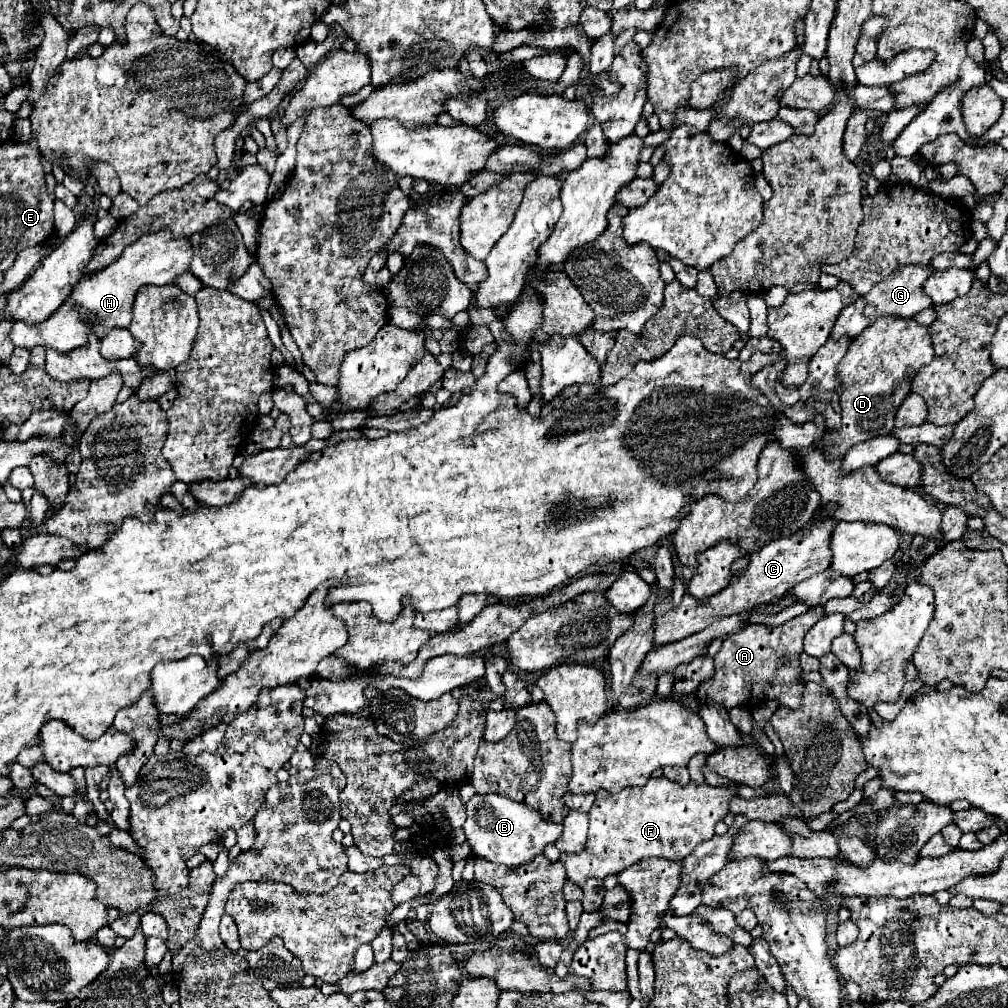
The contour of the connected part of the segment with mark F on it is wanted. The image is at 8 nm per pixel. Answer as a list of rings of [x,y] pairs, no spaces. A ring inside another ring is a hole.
[[[650,778],[648,784],[622,788],[616,796],[610,794],[608,790],[598,790],[596,802],[588,812],[590,830],[586,848],[582,850],[582,854],[560,854],[558,860],[566,870],[566,878],[576,886],[584,886],[588,878],[606,878],[608,874],[618,874],[628,866],[640,862],[642,858],[656,856],[656,858],[682,860],[694,850],[696,844],[710,840],[714,836],[714,826],[718,820],[724,818],[724,814],[728,812],[728,802],[734,796],[736,796],[736,784],[732,788],[708,786],[708,784],[678,786],[668,778]]]

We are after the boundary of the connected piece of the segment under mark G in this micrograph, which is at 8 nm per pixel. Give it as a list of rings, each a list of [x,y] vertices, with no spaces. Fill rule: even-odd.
[[[900,266],[898,270],[894,270],[894,274],[890,274],[886,280],[878,282],[872,286],[872,290],[866,296],[860,296],[854,304],[846,306],[834,328],[830,338],[856,338],[858,334],[862,334],[862,330],[866,330],[866,326],[874,324],[878,318],[882,316],[898,316],[898,318],[910,318],[916,312],[930,308],[932,302],[926,294],[922,294],[922,282],[934,272],[932,266]]]

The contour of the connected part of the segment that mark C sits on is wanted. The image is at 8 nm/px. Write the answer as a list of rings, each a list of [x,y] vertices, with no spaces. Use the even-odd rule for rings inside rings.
[[[828,518],[822,522],[814,522],[812,526],[808,526],[806,532],[796,532],[794,536],[768,542],[758,554],[750,556],[750,564],[744,570],[730,576],[726,588],[722,588],[718,594],[712,594],[710,598],[694,600],[692,596],[684,594],[678,608],[672,608],[664,614],[654,614],[654,646],[664,646],[666,642],[678,642],[686,636],[692,636],[722,616],[750,610],[756,604],[774,602],[782,594],[786,594],[794,584],[826,570],[830,566],[828,542],[834,526],[836,520]]]

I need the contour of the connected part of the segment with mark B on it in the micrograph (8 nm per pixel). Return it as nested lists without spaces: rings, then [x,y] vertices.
[[[474,794],[466,804],[466,814],[468,814],[468,818],[464,824],[464,834],[466,834],[466,840],[472,848],[472,852],[480,858],[486,858],[490,862],[504,864],[504,866],[520,866],[524,862],[530,862],[536,854],[542,854],[546,844],[554,844],[562,832],[562,824],[544,822],[542,816],[538,814],[538,810],[522,806],[500,794]]]

